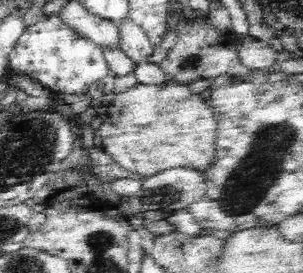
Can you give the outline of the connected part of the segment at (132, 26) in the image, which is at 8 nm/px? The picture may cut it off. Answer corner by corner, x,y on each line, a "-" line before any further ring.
125,19
119,25
119,36
121,36
121,49
131,61
141,63
153,63
153,53
159,48
151,43
147,34
131,19

